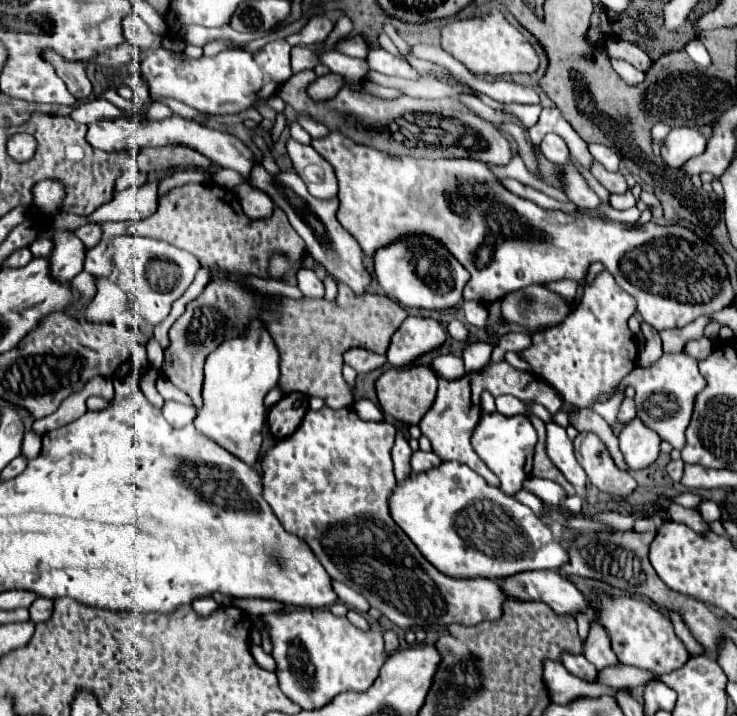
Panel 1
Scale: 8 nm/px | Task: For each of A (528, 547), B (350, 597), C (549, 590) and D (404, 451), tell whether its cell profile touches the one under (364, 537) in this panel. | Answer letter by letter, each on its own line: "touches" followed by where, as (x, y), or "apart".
A: touches (420, 552)
B: touches (354, 590)
C: touches (501, 589)
D: touches (391, 457)

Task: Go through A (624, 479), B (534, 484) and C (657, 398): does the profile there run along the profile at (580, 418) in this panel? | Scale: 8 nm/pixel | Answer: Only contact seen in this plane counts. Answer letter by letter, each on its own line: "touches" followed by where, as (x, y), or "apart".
A: touches (606, 447)
B: apart
C: apart

